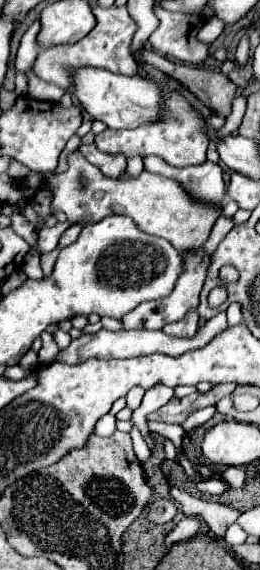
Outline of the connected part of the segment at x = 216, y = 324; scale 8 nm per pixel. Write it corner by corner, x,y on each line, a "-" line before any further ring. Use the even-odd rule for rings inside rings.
220,312
218,316
208,320
192,338
170,336
170,334
166,334
162,330
118,330
118,332
100,330
96,334
82,334
80,338
72,340
72,344
58,354
58,360
68,362
68,364
76,364
76,362
84,362
88,358
104,358
104,360
110,360
110,358
134,358
134,356
146,356
146,354
154,354
154,352
168,354
168,356
178,356
178,354
184,354
188,350
196,350
196,348
206,346
224,328
226,328
226,314

